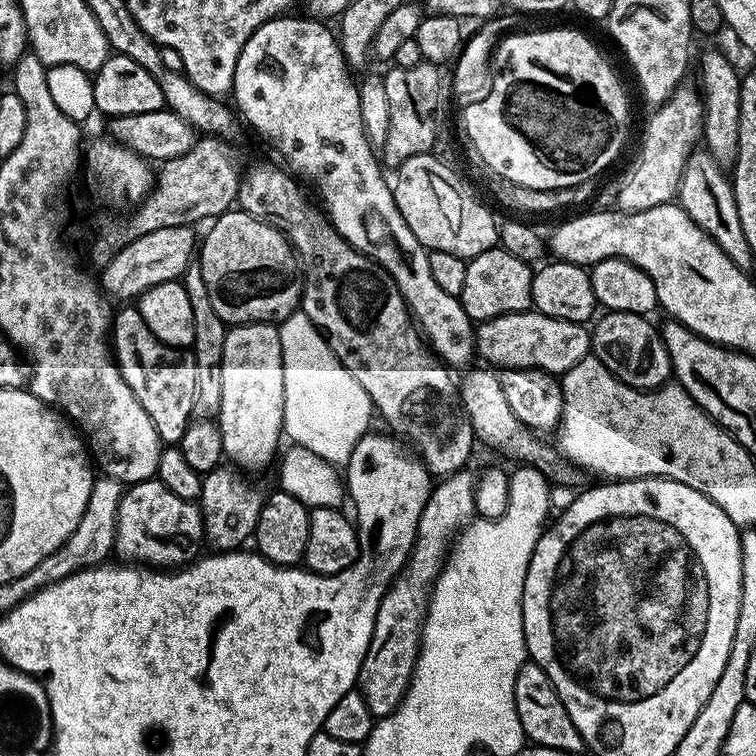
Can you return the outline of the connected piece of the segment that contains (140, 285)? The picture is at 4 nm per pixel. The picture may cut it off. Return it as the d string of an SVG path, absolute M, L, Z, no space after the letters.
M170 226L162 230L154 230L150 234L142 234L134 242L130 242L116 257L103 265L98 284L113 301L132 302L146 290L158 286L162 282L180 280L189 264L193 263L194 253L198 248L198 236L188 226Z

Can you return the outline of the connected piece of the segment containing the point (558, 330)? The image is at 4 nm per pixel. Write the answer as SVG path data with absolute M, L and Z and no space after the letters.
M535 310L502 314L493 320L483 321L475 329L474 335L475 351L479 355L481 352L489 360L485 360L489 365L500 370L541 368L544 372L563 374L589 355L592 347L592 337L585 325L566 322L562 318L550 318Z

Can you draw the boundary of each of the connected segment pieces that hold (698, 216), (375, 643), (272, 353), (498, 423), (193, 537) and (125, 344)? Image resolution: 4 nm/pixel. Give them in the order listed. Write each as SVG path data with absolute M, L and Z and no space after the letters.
M706 150L693 151L684 165L684 173L680 176L680 190L678 193L680 207L694 218L696 225L738 266L743 272L751 273L754 258L750 254L750 242L746 242L746 234L742 234L742 222L738 218L738 206L732 193L731 179L726 175L725 169L720 168L714 162L714 158Z
M463 468L443 477L433 487L432 494L419 515L415 544L408 561L379 604L374 632L371 634L366 658L359 668L356 687L375 719L389 716L399 706L412 680L413 668L420 652L421 626L424 625L424 617L427 615L432 585L440 575L454 535L475 515L475 481L475 475L472 476Z
M238 324L229 327L222 362L222 406L218 423L224 455L245 473L260 472L272 459L272 463L277 459L284 432L283 354L277 325Z
M469 367L463 373L463 375L465 374L464 384L462 380L462 387L458 392L464 413L468 416L472 427L473 437L479 443L481 440L494 451L501 452L502 455L509 456L512 460L520 460L516 462L523 462L529 468L536 468L541 474L548 477L553 485L572 485L580 475L579 469L572 465L557 447L552 445L551 448L544 441L547 439L541 438L522 422L518 422L514 410L510 410L510 405L506 402L506 394L502 394L500 377L491 367L476 367Z
M155 478L129 484L123 489L118 502L114 549L121 561L157 570L172 570L189 563L201 551L200 544L202 548L204 543L204 523L199 503L170 494L170 490L166 490L166 486Z
M124 306L121 312L115 313L110 333L110 347L118 370L134 390L134 398L142 402L142 410L150 414L150 422L154 422L154 430L158 430L161 441L168 446L179 445L182 434L187 430L193 419L192 407L194 406L194 362L187 351L172 348L163 344L156 335L146 326L139 307Z

